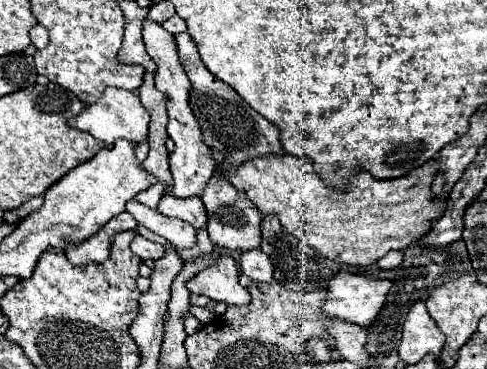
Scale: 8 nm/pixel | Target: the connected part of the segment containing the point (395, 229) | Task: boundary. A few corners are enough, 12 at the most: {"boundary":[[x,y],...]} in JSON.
{"boundary":[[305,156],[221,176],[339,264],[405,250],[445,214],[435,160],[329,190]]}

